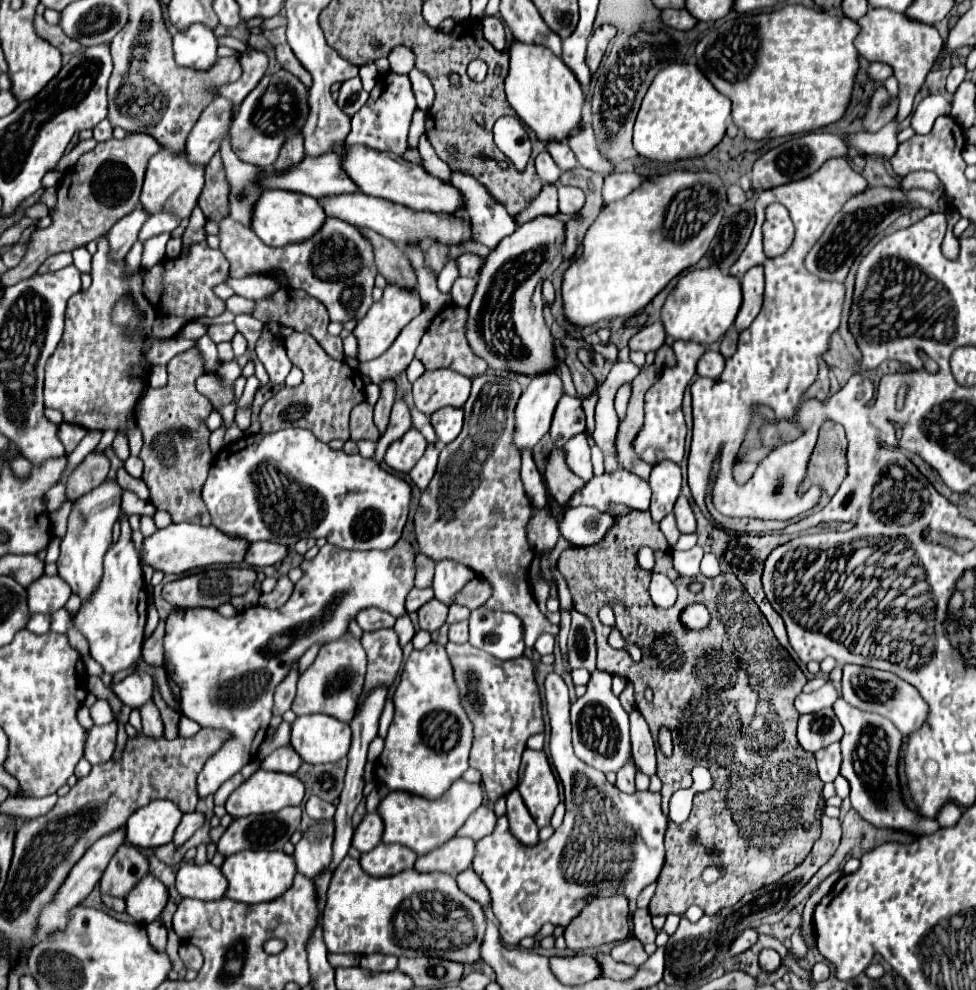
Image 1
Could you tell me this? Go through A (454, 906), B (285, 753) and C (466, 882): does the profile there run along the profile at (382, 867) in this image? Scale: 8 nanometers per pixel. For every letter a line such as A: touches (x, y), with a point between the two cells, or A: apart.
A: touches (382, 876)
B: apart
C: apart

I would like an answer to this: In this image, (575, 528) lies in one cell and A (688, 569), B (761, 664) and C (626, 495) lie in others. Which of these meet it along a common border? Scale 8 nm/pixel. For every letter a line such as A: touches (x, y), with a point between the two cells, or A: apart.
A: apart
B: touches (599, 541)
C: touches (589, 506)

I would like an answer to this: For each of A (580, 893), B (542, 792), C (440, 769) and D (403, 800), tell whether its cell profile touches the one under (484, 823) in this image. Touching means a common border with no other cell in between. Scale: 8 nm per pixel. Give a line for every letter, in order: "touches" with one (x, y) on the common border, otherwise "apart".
A: touches (490, 832)
B: apart
C: apart
D: touches (468, 817)

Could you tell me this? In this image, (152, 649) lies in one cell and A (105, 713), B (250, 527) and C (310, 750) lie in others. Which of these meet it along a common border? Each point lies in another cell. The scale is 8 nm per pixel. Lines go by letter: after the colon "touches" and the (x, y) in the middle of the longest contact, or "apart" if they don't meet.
A: apart
B: apart
C: apart

